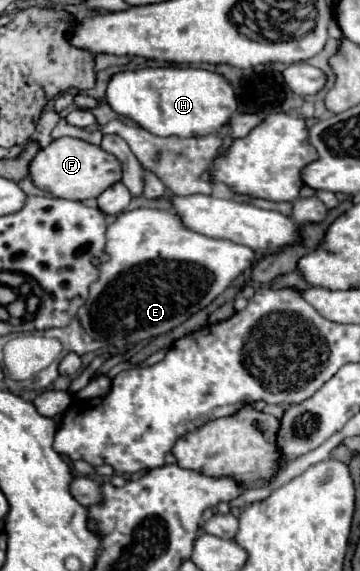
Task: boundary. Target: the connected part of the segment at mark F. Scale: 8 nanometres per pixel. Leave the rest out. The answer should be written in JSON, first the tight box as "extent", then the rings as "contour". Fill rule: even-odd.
{"extent":[30,138,122,200],"contour":[[[56,138],[46,148],[40,148],[32,158],[30,166],[30,180],[40,190],[66,200],[88,200],[98,198],[114,180],[122,178],[122,168],[114,156],[104,152],[100,146],[84,142],[80,138]]]}

